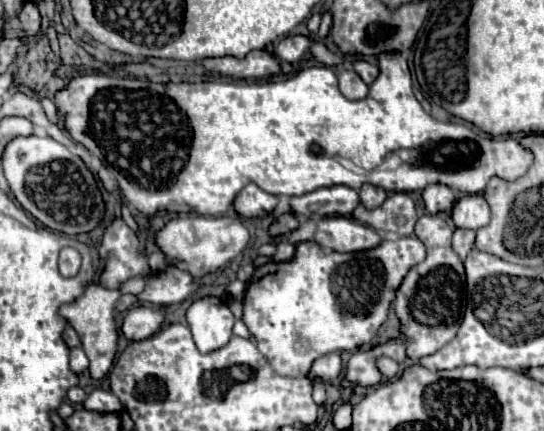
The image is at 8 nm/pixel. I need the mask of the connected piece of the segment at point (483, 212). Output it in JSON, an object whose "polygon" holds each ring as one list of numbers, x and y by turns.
{"polygon":[[465,195,453,205,451,219,455,227,475,231,489,223,489,205,481,195]]}

